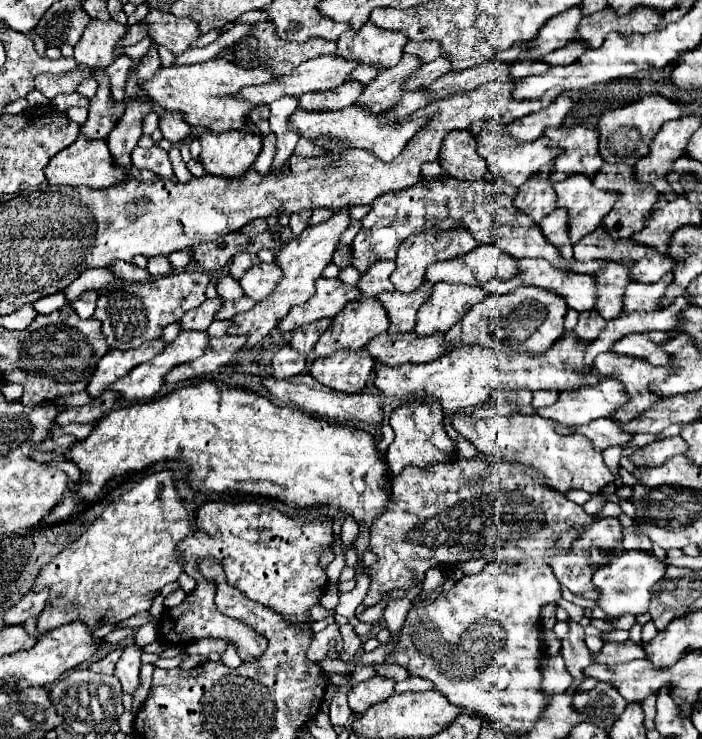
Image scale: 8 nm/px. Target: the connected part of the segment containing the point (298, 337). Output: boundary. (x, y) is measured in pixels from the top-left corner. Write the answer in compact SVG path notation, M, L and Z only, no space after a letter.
M322 318L318 322L310 322L310 324L294 330L292 332L292 348L296 352L304 354L304 356L310 354L312 348L314 348L314 344L318 342L320 334L324 334L328 326L330 326L330 318Z

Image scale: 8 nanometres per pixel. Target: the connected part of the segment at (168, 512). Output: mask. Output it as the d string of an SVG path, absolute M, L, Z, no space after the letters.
M170 470L142 476L128 492L114 498L104 512L88 526L88 530L64 548L52 562L48 562L36 576L30 592L40 592L48 588L48 600L36 626L40 632L50 632L62 624L80 620L90 630L96 630L104 624L122 622L138 612L144 612L152 606L154 594L164 588L168 582L176 582L182 574L182 564L176 560L176 544L184 540L192 530L192 518L188 512L188 502L176 498L176 488Z

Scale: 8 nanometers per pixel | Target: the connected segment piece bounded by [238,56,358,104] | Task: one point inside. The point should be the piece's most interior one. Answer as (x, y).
(325, 72)

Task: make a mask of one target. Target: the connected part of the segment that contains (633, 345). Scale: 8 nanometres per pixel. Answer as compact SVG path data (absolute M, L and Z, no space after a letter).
M634 334L634 336L624 336L622 340L614 342L614 346L610 348L610 352L616 354L626 354L626 356L634 356L640 360L646 360L654 366L666 366L670 364L670 358L666 352L660 350L660 344L652 342L648 338L648 334Z

